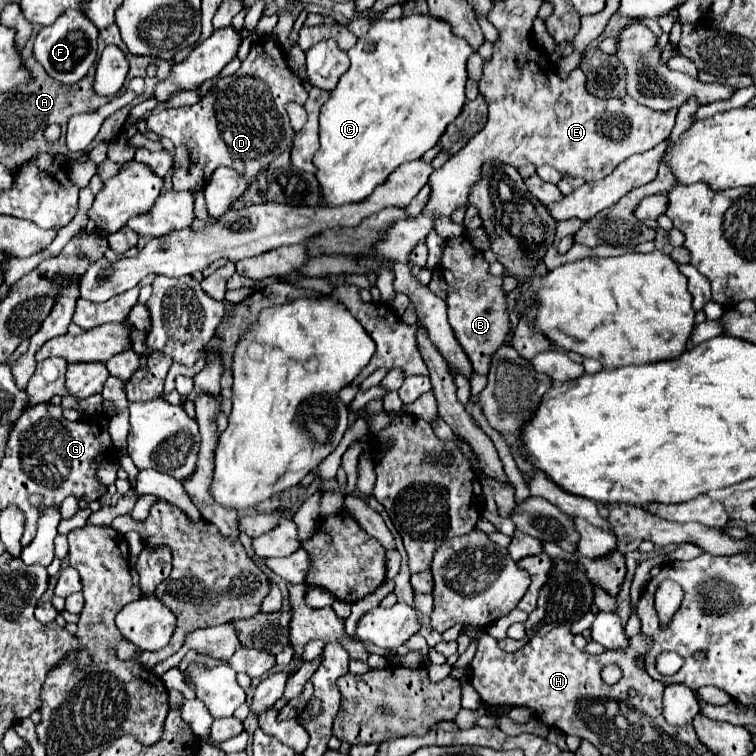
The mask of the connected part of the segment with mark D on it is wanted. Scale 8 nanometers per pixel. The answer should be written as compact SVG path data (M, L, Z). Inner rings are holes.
M266 38L256 46L252 46L248 58L242 62L240 70L234 76L220 80L198 104L170 108L152 115L147 120L149 131L162 134L174 142L174 148L176 148L174 174L172 174L174 190L186 190L194 196L194 210L198 220L206 222L210 218L206 210L204 188L210 182L216 168L230 166L250 184L250 182L256 182L258 174L266 170L274 158L278 158L284 150L288 152L292 150L292 140L296 130L290 126L290 118L286 112L286 104L290 102L290 98L306 98L306 90L302 88L300 80L290 72L282 46L272 38Z

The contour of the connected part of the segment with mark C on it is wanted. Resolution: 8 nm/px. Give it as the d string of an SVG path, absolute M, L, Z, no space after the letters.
M410 14L404 16L400 20L394 22L374 22L372 28L368 30L368 34L364 38L360 38L356 42L356 46L352 46L348 50L348 58L350 58L350 68L348 72L340 78L338 86L332 90L330 100L322 106L320 110L320 150L314 156L314 164L318 168L316 178L320 180L322 186L322 194L326 198L328 206L338 206L338 204L346 204L346 202L360 202L366 196L370 196L374 192L374 188L378 184L382 184L398 166L402 166L404 162L410 160L418 160L426 150L434 148L440 140L440 136L444 134L446 126L458 118L458 114L462 112L462 106L466 104L466 80L468 80L468 72L466 72L466 62L468 58L474 54L474 50L470 50L470 46L466 46L466 42L462 42L462 38L458 38L450 26L446 26L446 22L442 22L440 18L432 18L430 14Z

